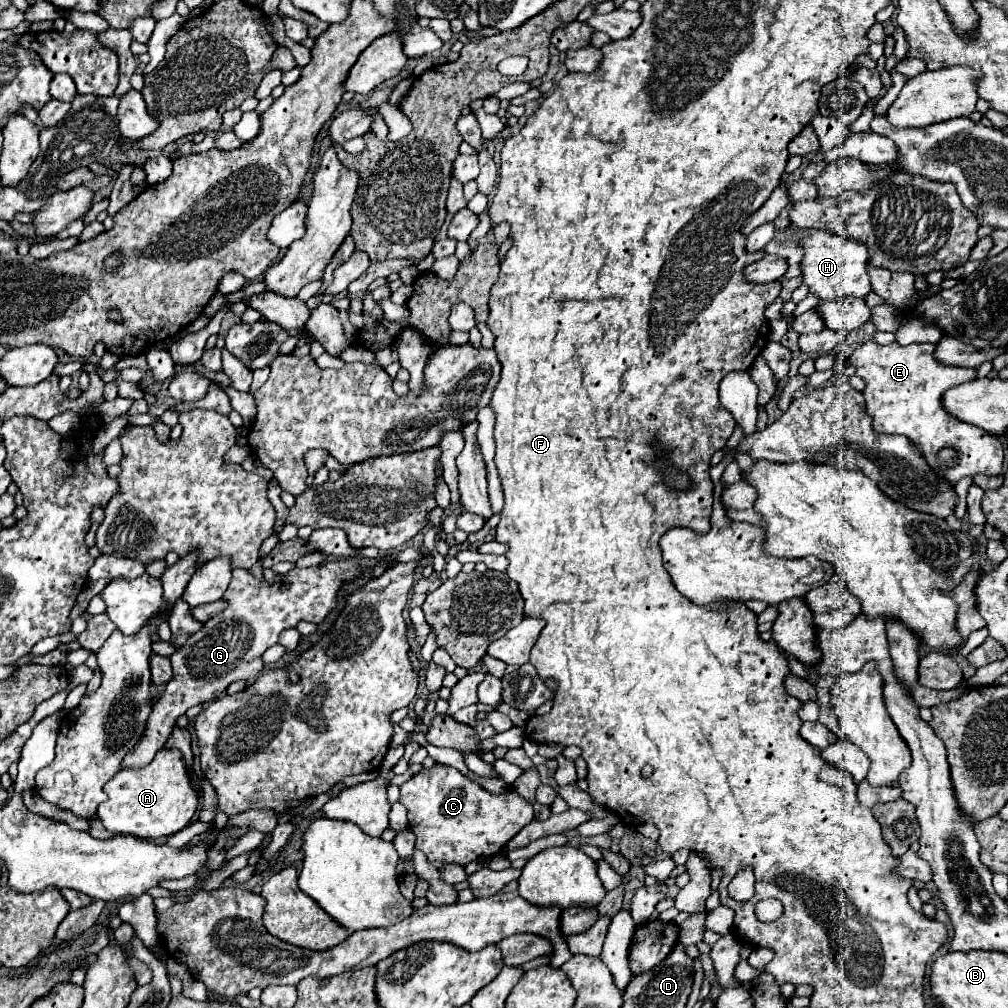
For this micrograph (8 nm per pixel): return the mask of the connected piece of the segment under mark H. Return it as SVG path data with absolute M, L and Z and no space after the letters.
M795 226L781 228L775 236L781 240L795 240L803 248L805 254L799 262L803 284L807 284L809 290L817 294L821 300L837 300L845 296L865 298L871 292L871 282L867 274L869 254L861 242L843 238L829 230L801 230Z

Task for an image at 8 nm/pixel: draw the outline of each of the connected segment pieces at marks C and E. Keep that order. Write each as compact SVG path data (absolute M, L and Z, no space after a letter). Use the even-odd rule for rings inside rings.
M435 764L423 768L401 786L399 802L407 808L409 828L417 836L415 846L423 850L427 860L439 868L443 862L469 864L477 858L491 858L533 820L533 806L515 790L501 796L489 794L477 782L463 776L457 768Z
M865 342L849 356L849 364L855 368L855 374L865 380L863 396L867 414L873 418L873 430L877 434L907 436L921 452L925 462L929 462L933 472L945 478L951 486L955 486L965 476L997 476L1003 468L1001 442L989 432L953 418L951 414L943 412L941 406L943 392L951 386L973 380L975 370L945 366L933 358L933 350L935 344L899 346L893 342L879 346L875 342ZM941 450L949 450L947 460L939 458Z

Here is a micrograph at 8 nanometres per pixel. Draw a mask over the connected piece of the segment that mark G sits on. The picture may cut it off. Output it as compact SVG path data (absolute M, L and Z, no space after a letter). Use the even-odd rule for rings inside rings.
M333 558L315 568L293 568L287 574L277 574L277 578L269 582L253 578L247 570L233 570L231 584L223 594L229 602L227 610L207 620L205 626L171 656L173 678L167 682L161 698L153 704L145 734L141 736L141 742L125 754L121 770L135 770L149 764L157 750L165 746L175 720L191 706L215 700L235 680L255 678L263 670L261 654L277 644L279 632L285 628L295 628L299 620L319 624L333 610L337 590L343 580L357 578L359 572L359 564L351 558ZM283 580L291 584L289 590L281 590ZM191 668L195 668L195 674Z

